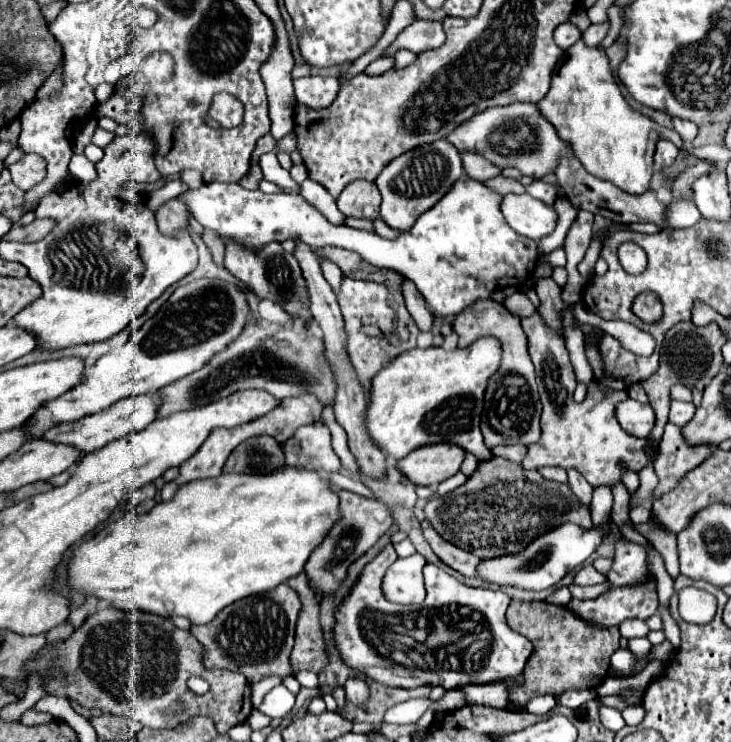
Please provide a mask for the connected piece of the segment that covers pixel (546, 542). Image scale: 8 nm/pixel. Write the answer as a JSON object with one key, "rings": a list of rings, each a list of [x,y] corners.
{"rings":[[[564,523],[532,541],[524,553],[512,555],[512,557],[498,557],[492,561],[480,563],[478,577],[484,581],[492,581],[498,585],[512,585],[518,589],[534,589],[542,591],[548,589],[564,579],[566,573],[580,567],[602,543],[602,537],[608,533],[608,523],[600,527],[592,527],[590,531],[578,527],[576,523]]]}

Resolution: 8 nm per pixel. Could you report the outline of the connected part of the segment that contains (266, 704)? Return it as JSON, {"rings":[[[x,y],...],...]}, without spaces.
{"rings":[[[278,685],[274,687],[262,701],[262,705],[258,707],[264,715],[268,717],[286,717],[294,707],[294,695],[284,687],[284,685]]]}

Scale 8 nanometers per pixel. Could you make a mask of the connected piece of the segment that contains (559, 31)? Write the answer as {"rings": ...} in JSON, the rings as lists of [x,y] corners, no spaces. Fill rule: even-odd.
{"rings":[[[570,21],[558,25],[558,27],[556,27],[556,33],[554,33],[554,41],[556,41],[556,45],[560,45],[562,49],[568,49],[568,47],[574,45],[580,37],[582,37],[580,29],[578,29],[576,25],[572,25]]]}

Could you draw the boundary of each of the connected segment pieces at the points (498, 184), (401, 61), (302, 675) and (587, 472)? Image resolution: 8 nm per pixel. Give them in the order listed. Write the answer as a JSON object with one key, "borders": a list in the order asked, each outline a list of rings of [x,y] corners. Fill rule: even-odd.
{"borders":[[[[498,175],[494,179],[488,179],[486,185],[502,195],[508,195],[508,193],[524,193],[524,185],[518,181],[518,179],[510,179],[510,177],[504,177],[504,175]]],[[[400,49],[400,51],[394,55],[394,67],[392,67],[392,69],[406,67],[406,65],[410,65],[414,59],[416,59],[416,55],[414,55],[414,53],[408,53],[406,49]]],[[[298,671],[294,677],[298,679],[298,683],[300,683],[302,687],[318,689],[318,675],[316,675],[316,673],[312,673],[312,671]]],[[[540,313],[522,319],[522,329],[528,337],[528,349],[532,363],[536,367],[536,383],[540,391],[542,411],[542,437],[536,445],[528,447],[528,455],[522,461],[524,469],[542,469],[542,467],[562,467],[576,469],[592,485],[616,485],[622,479],[622,463],[626,469],[638,473],[650,465],[658,455],[658,445],[652,445],[652,455],[646,453],[648,441],[636,439],[620,429],[620,423],[614,417],[618,391],[606,389],[604,385],[592,381],[588,385],[588,395],[582,403],[574,401],[572,387],[576,387],[574,369],[570,365],[564,339],[548,325]]]]}

